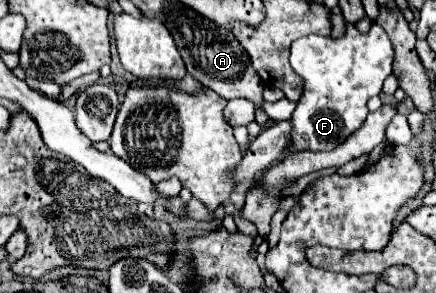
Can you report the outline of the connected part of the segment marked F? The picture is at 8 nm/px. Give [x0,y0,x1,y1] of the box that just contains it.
[287,24,395,154]

